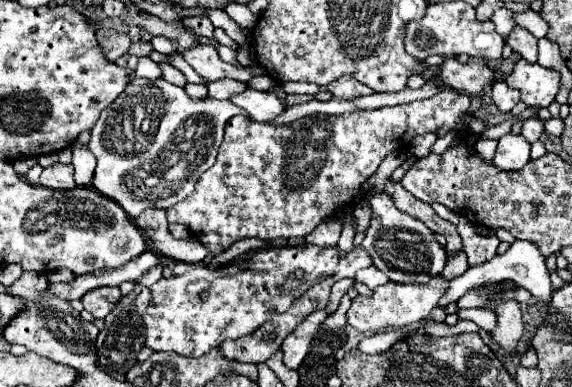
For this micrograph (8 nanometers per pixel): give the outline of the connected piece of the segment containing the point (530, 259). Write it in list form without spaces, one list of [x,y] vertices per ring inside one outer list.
[[[516,239],[504,255],[496,255],[494,259],[490,259],[488,263],[484,263],[484,265],[480,265],[480,267],[470,267],[464,275],[452,279],[448,291],[444,293],[444,299],[440,299],[440,307],[458,301],[470,287],[474,289],[474,287],[482,287],[482,285],[486,285],[486,283],[500,283],[500,281],[504,281],[504,279],[514,281],[518,287],[528,289],[540,303],[550,305],[552,285],[550,285],[550,271],[548,271],[548,267],[546,267],[546,257],[542,255],[542,251],[540,251],[540,247],[538,247],[536,243]]]

